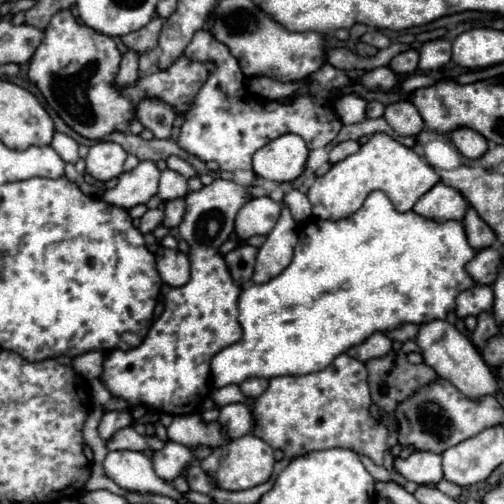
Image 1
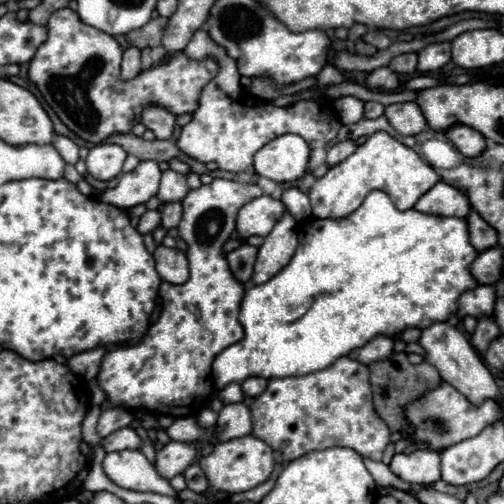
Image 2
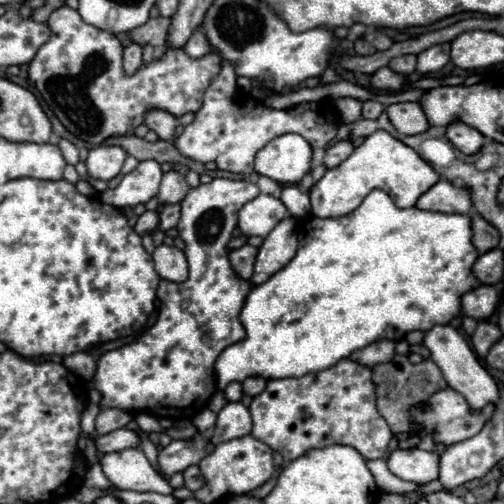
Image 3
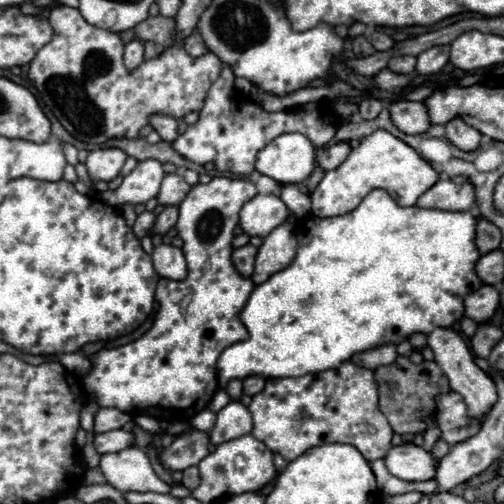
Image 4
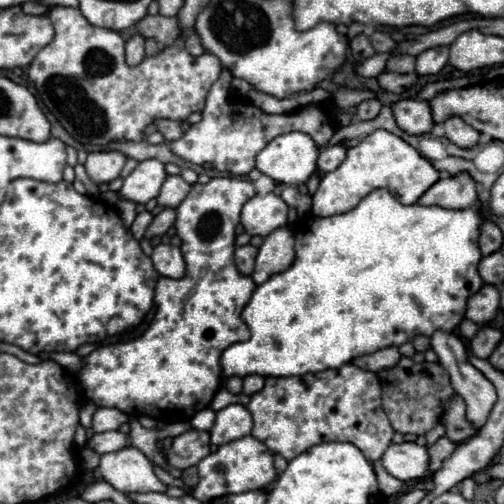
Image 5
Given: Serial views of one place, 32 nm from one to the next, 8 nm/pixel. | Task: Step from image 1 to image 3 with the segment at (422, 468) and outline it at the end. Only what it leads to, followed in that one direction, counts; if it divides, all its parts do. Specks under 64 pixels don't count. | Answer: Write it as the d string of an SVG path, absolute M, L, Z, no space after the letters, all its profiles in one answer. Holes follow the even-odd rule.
M420 448L394 450L390 454L388 468L402 480L410 480L414 484L426 484L438 480L440 456L436 452L426 452Z

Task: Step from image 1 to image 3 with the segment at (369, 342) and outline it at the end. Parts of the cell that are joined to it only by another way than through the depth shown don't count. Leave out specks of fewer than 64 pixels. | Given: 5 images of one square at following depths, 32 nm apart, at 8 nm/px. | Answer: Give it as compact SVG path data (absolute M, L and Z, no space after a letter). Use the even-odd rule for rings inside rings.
M378 340L362 350L356 350L350 354L352 360L356 360L358 364L364 364L364 366L372 366L372 364L380 364L384 360L392 360L394 356L394 342L392 340Z

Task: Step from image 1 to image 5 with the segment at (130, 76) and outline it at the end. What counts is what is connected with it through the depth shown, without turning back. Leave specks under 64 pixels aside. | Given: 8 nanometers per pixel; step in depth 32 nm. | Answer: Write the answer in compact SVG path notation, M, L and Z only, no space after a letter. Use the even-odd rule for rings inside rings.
M134 34L126 42L126 64L138 66L144 60L144 38L140 34Z

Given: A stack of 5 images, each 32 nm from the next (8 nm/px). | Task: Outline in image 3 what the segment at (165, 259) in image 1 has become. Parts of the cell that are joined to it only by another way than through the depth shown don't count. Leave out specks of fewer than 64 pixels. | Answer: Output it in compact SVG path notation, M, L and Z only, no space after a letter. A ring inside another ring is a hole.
M158 246L152 254L156 272L170 282L184 282L188 278L188 262L182 250L170 246Z

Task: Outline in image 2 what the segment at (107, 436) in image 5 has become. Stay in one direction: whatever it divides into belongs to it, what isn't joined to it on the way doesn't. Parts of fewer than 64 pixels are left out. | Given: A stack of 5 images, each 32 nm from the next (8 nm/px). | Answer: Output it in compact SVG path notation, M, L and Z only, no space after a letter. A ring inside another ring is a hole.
M122 428L122 430L116 430L112 436L108 436L108 440L102 440L102 446L106 448L106 452L140 450L142 438L132 428Z

